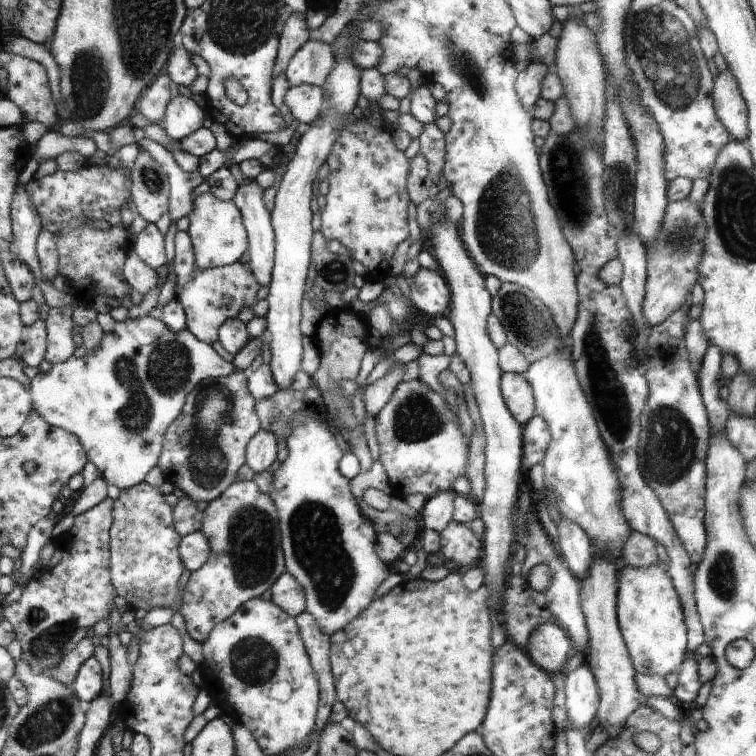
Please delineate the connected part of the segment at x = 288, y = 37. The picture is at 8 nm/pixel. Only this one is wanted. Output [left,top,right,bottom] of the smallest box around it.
[274,10,310,75]

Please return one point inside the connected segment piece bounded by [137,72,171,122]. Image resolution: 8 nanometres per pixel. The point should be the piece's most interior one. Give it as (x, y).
(152, 105)

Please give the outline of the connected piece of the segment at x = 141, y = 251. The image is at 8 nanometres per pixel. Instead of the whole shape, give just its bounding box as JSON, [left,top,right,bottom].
[132,223,168,271]

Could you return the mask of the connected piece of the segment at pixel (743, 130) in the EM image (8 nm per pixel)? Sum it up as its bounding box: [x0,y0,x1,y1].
[715,69,747,141]

